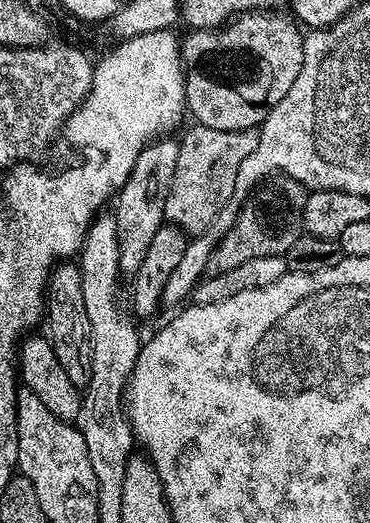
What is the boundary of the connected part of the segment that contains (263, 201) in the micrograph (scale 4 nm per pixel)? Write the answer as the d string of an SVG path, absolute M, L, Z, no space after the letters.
M279 174L263 180L248 200L240 204L240 212L236 214L231 229L217 241L204 266L205 276L218 277L222 273L230 273L230 269L238 269L238 265L246 265L246 261L254 261L254 257L284 256L304 231L307 200L306 188L289 175Z

